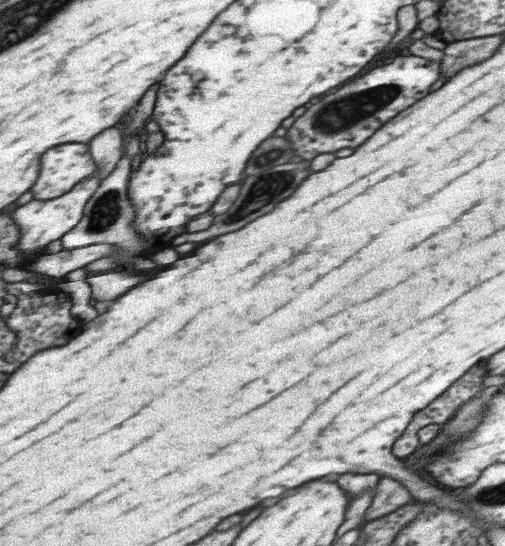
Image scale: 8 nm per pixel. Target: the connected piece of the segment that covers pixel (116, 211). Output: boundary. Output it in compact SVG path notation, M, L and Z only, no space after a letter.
M125 156L121 162L117 163L115 170L101 181L101 187L97 189L96 194L89 199L89 203L85 207L83 220L71 232L61 238L65 248L71 250L81 248L81 246L111 242L111 244L121 244L121 246L133 248L135 252L143 250L143 242L139 240L139 236L135 234L135 230L131 226L131 222L135 220L135 216L133 216L135 210L131 208L131 202L127 196L131 170L133 170L133 164Z

